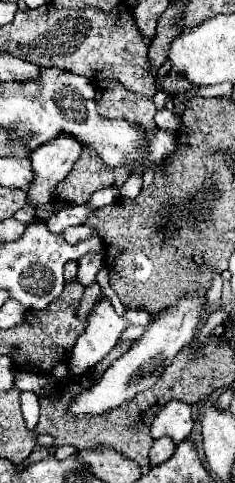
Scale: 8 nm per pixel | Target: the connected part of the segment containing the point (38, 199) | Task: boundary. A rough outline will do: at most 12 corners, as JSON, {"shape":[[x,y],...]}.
{"shape":[[60,133],[32,151],[28,201],[42,207],[72,171],[82,143]]}

